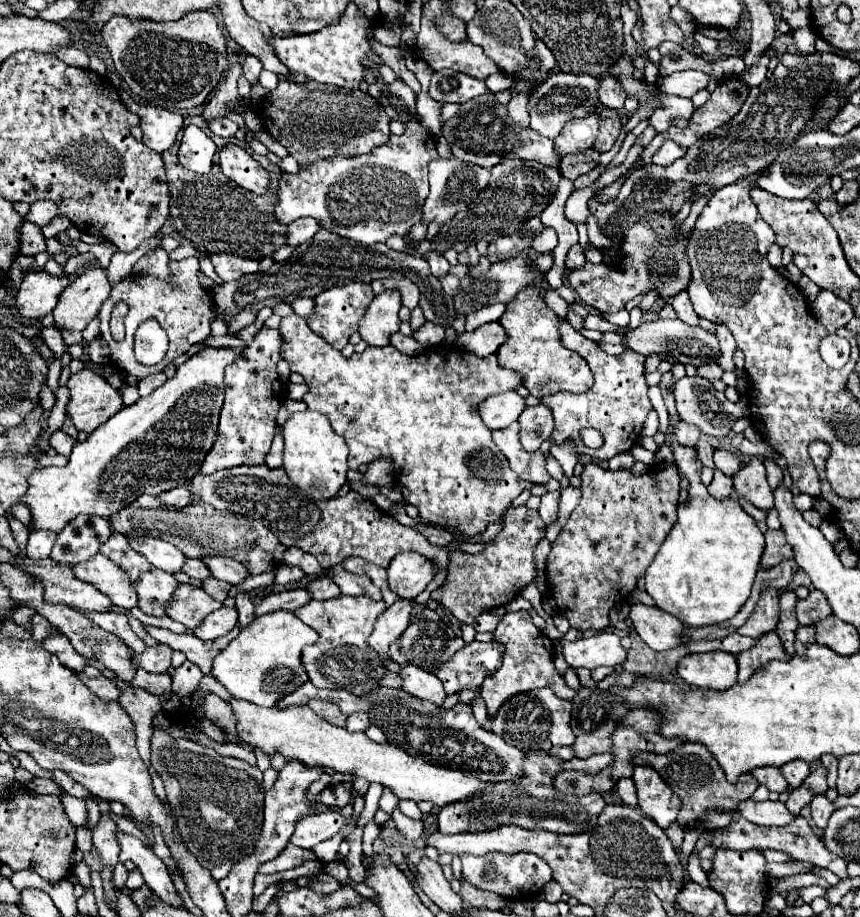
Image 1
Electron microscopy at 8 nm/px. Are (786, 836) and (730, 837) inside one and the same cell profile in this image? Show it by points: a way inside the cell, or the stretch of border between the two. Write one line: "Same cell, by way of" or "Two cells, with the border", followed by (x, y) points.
Same cell, by way of (734, 838)

